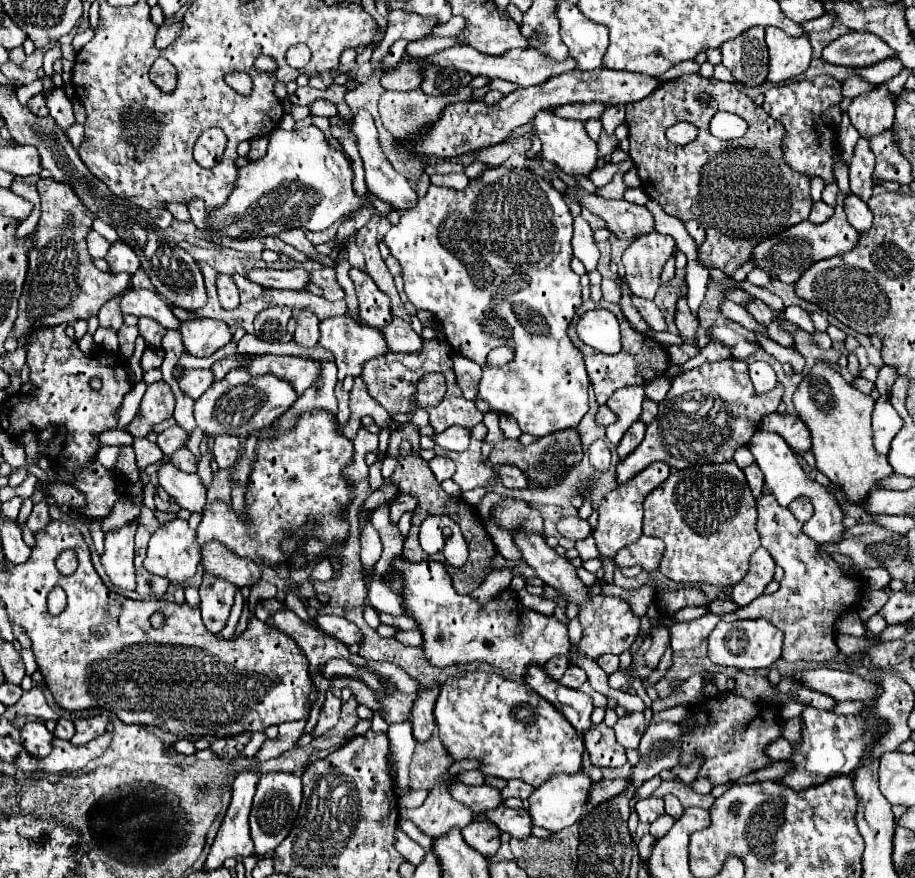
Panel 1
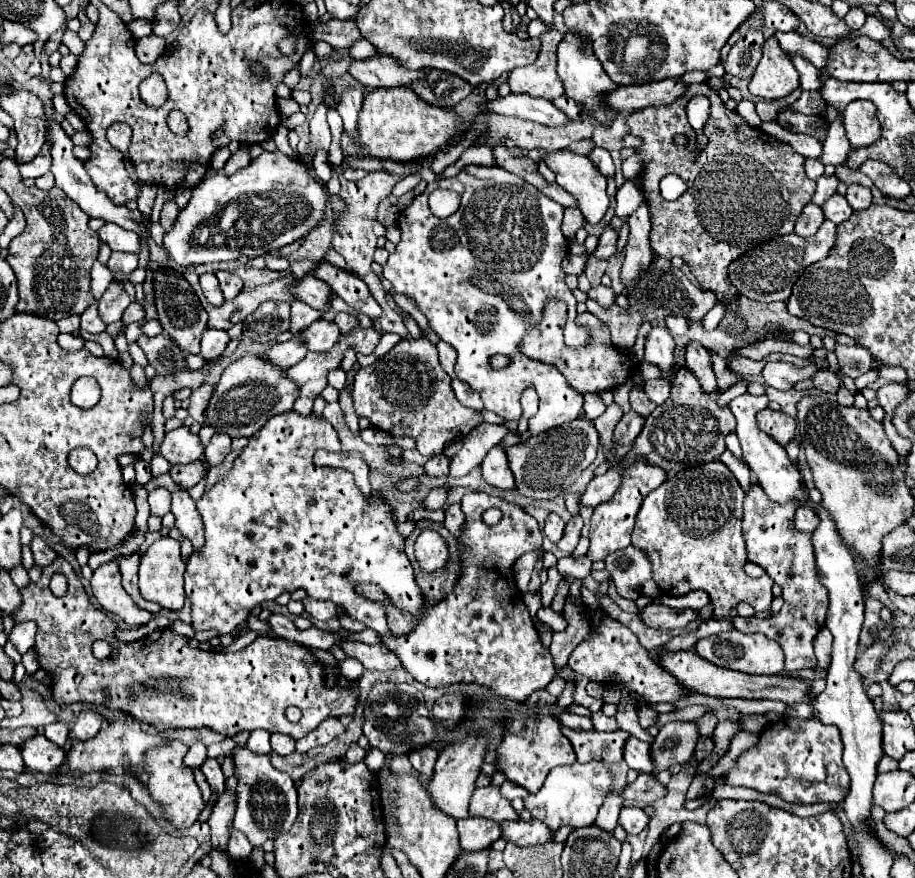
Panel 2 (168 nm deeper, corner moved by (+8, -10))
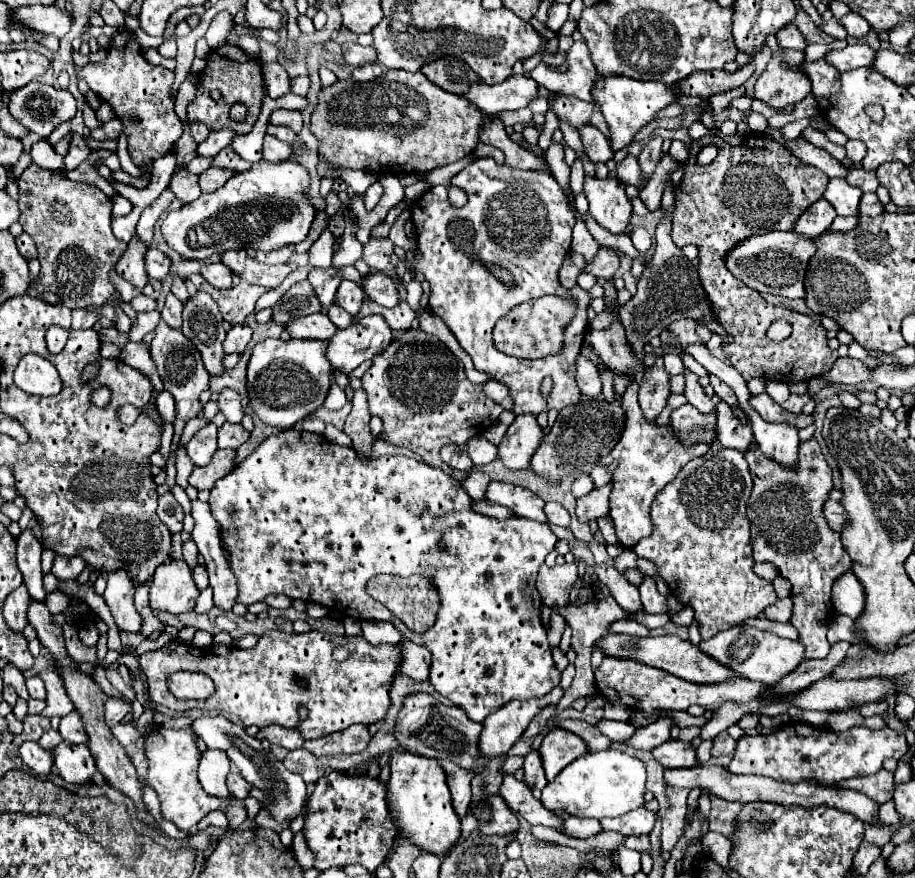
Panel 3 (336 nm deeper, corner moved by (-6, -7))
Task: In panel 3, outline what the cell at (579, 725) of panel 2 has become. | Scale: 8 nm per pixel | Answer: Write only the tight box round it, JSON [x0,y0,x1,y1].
[597,719,635,743]

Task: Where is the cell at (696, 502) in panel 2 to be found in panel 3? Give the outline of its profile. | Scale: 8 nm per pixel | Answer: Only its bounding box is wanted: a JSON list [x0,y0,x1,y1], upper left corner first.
[633,449,777,639]

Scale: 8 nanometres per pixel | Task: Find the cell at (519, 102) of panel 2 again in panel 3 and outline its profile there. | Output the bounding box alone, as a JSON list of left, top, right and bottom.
[463,75,537,113]

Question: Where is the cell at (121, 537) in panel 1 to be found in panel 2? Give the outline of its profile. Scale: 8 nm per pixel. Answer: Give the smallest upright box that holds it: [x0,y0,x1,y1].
[91,560,153,626]

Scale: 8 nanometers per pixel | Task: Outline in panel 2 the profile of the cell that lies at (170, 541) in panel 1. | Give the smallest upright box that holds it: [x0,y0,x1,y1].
[139,536,185,610]

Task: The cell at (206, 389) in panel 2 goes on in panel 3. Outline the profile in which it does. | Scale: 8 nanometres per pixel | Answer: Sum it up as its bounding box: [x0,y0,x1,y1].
[219,389,245,423]

